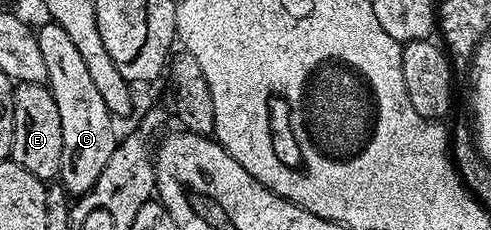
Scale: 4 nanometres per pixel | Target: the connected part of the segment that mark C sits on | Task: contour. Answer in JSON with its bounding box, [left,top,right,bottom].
[36,20,120,195]

